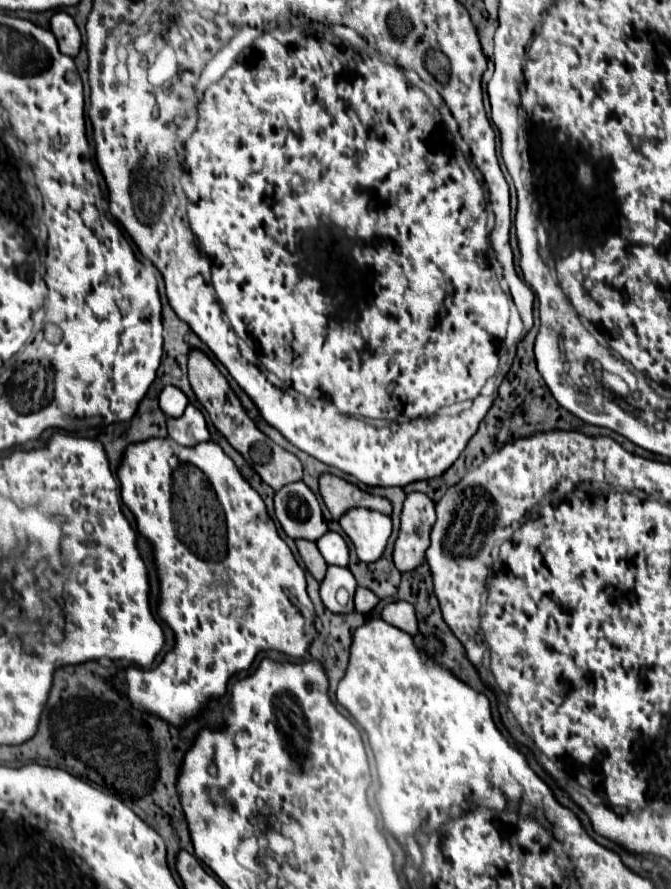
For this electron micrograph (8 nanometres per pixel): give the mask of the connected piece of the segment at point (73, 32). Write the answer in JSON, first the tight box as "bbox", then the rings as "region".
{"bbox":[50,12,82,58],"region":[[[56,12],[50,20],[50,30],[58,40],[58,46],[60,46],[62,54],[74,58],[80,52],[82,36],[80,36],[80,30],[78,30],[78,26],[76,26],[76,22],[70,14]]]}

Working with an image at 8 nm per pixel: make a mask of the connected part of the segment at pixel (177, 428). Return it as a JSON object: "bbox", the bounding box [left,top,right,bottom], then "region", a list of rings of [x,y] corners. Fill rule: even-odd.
{"bbox":[168,406,210,446],"region":[[[188,406],[180,418],[168,418],[168,436],[180,446],[194,446],[210,440],[206,420],[196,406]]]}

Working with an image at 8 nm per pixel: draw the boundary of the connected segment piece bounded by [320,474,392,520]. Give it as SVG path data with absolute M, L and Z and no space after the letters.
M322 474L320 476L320 496L326 504L326 508L330 510L330 514L338 520L346 510L362 506L362 508L370 508L370 510L378 510L382 514L390 514L392 506L386 498L378 498L372 494L362 492L360 488L356 488L354 484L332 476L332 474Z

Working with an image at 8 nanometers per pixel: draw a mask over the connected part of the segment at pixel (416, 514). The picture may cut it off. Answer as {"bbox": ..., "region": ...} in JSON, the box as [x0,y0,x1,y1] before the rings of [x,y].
{"bbox":[394,492,434,572],"region":[[[420,492],[408,494],[402,510],[400,534],[394,542],[394,566],[400,572],[416,568],[424,562],[424,552],[430,546],[430,528],[434,526],[434,502]]]}

